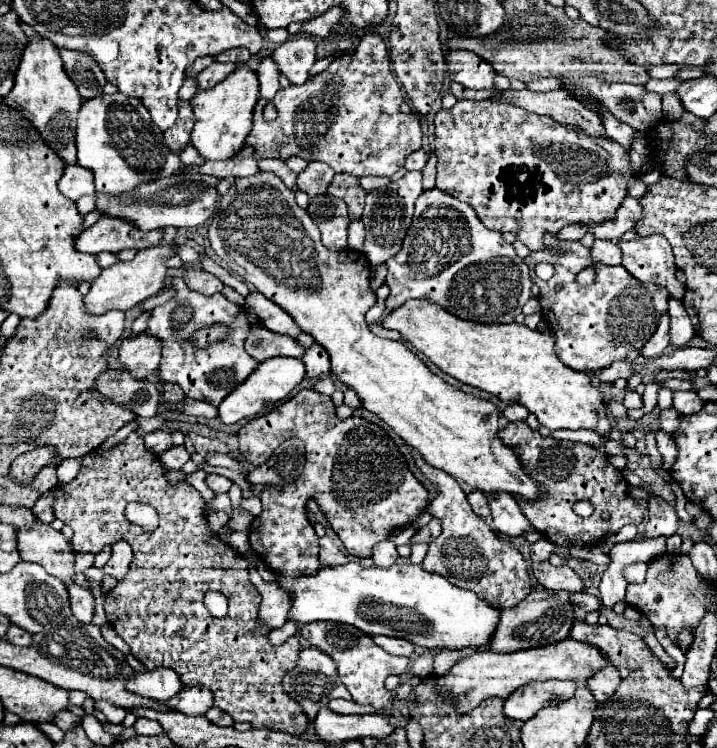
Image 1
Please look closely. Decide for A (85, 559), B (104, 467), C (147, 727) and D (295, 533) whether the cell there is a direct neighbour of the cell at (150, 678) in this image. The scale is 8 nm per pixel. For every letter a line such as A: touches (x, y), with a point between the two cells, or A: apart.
A: apart
B: touches (170, 669)
C: apart
D: apart

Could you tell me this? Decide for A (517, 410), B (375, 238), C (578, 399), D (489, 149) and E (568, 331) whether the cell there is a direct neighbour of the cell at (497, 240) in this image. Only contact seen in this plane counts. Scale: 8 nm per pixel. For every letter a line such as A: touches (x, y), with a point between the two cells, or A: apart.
A: apart
B: touches (408, 228)
C: touches (449, 312)
D: touches (470, 207)
E: touches (529, 270)

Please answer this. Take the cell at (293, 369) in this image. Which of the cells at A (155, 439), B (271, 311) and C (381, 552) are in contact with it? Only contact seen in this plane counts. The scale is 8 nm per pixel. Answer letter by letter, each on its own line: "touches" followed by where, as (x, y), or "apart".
A: apart
B: apart
C: apart

